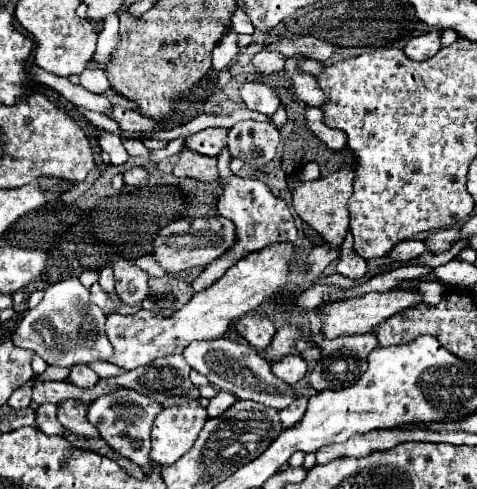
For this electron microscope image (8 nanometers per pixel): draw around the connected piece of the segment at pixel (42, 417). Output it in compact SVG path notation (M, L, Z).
M41 404L37 408L37 424L39 424L41 432L45 432L49 436L63 432L63 428L57 420L57 406L55 404Z

